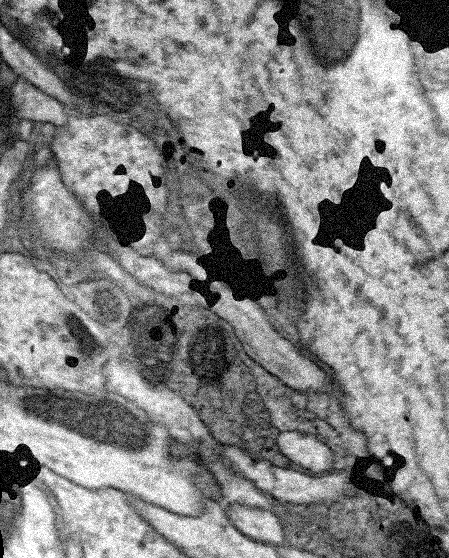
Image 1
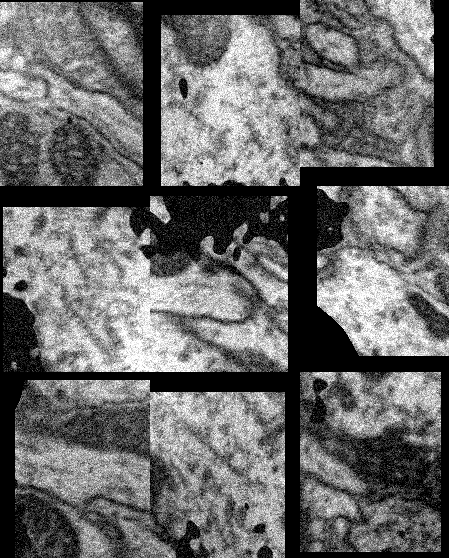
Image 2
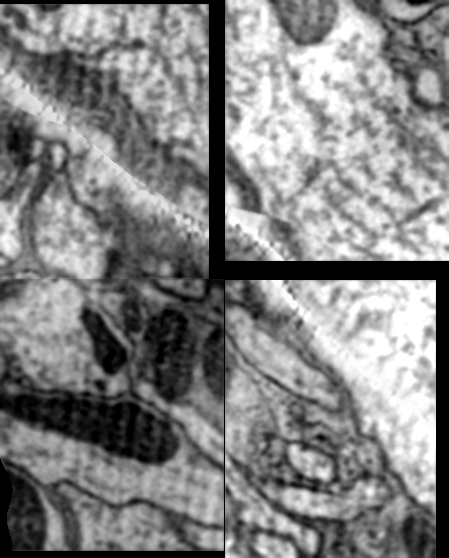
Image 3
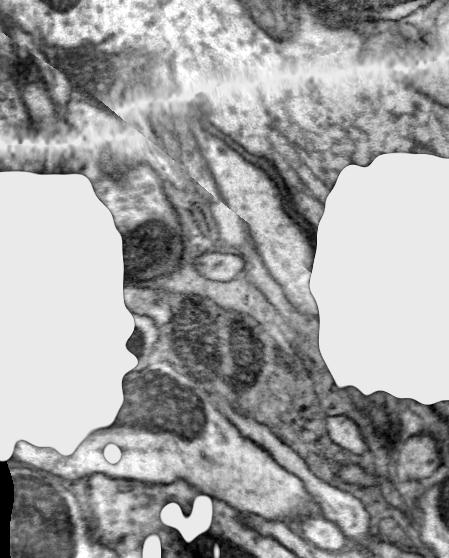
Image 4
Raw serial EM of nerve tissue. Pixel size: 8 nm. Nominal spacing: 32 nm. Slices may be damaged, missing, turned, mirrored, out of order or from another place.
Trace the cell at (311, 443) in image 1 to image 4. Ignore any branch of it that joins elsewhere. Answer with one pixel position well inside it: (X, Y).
(345, 433)

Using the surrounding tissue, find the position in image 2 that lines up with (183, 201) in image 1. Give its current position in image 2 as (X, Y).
(32, 13)

